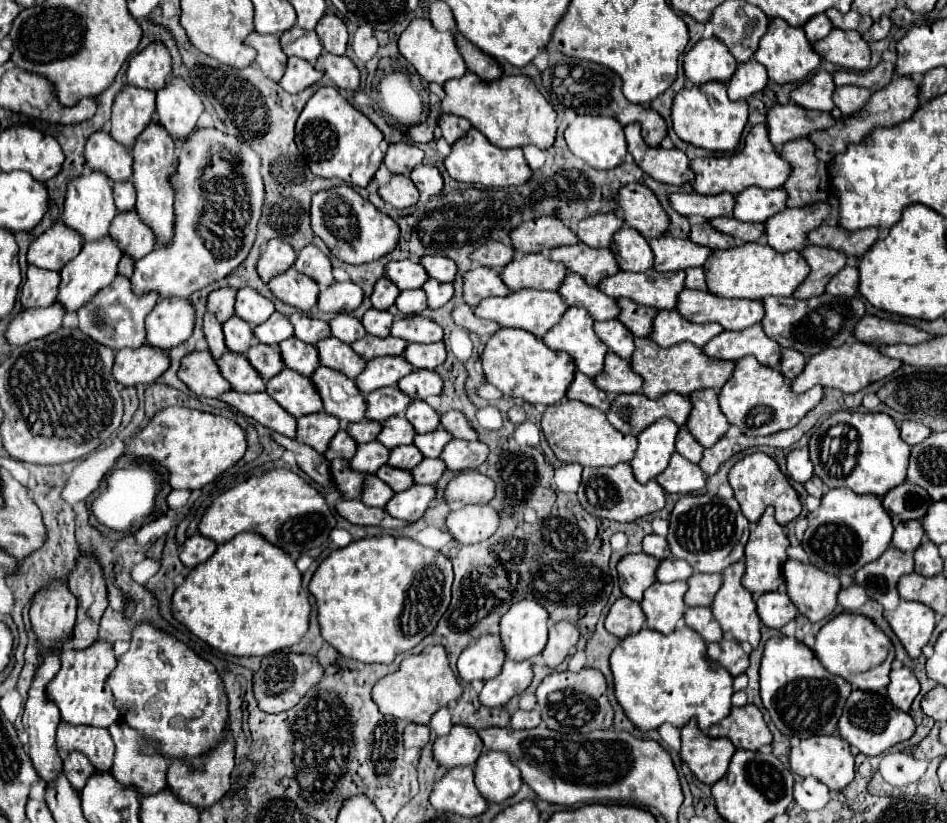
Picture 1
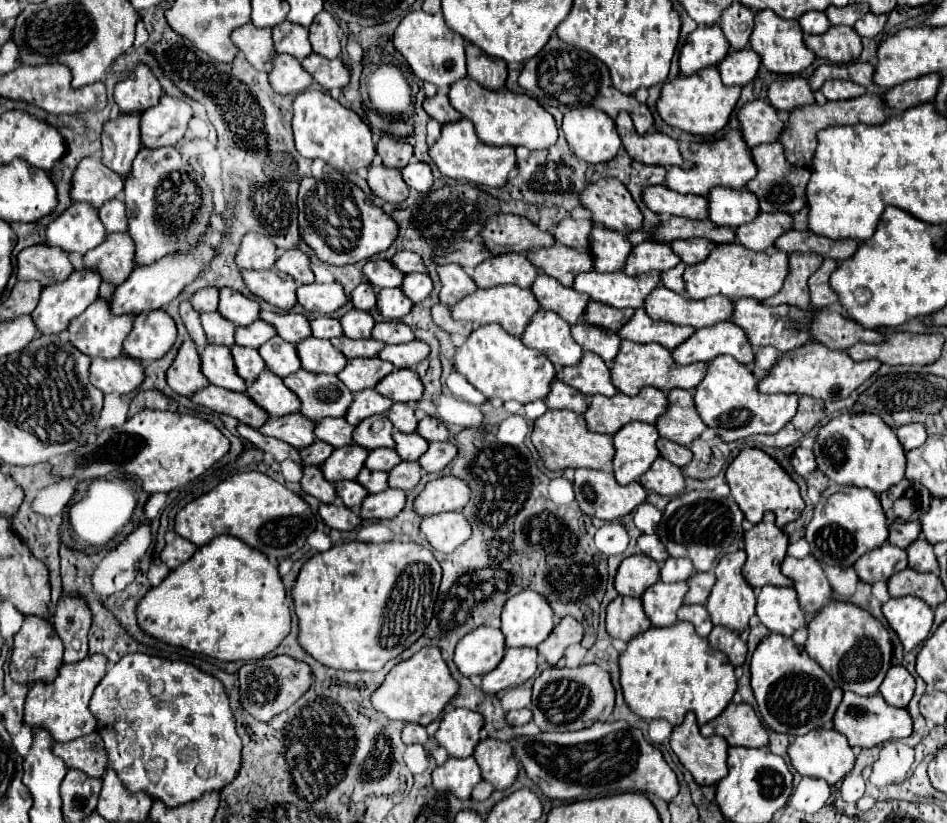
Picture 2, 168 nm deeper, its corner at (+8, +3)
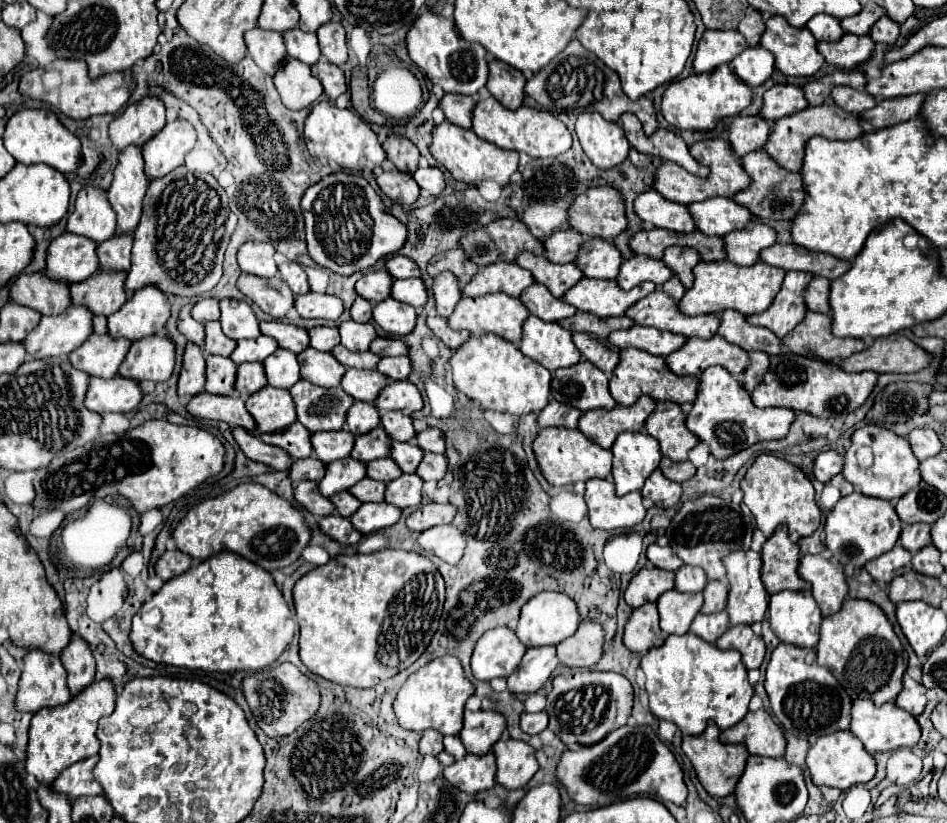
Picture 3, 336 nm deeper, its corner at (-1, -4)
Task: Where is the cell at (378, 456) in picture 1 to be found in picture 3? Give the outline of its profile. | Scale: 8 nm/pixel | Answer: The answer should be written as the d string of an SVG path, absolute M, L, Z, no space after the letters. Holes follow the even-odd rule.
M345 457L329 463L325 477L319 481L319 491L325 497L331 497L333 493L339 493L339 491L347 491L367 475L365 467L367 467L365 463L353 457Z

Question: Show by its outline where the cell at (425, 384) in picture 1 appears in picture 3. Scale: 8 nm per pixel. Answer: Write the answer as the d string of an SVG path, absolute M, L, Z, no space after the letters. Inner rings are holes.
M407 379L407 381L391 381L379 395L377 399L377 409L387 411L387 409L399 409L399 411L419 411L423 409L423 397L419 389Z

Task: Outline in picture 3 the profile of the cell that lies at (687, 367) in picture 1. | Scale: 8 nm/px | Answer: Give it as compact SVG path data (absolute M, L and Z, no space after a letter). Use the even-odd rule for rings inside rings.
M625 349L621 351L621 361L609 381L609 391L619 405L633 405L641 395L649 395L655 401L693 403L693 399L697 397L697 377L677 377L673 375L673 371L669 371L663 357L649 355L641 349Z

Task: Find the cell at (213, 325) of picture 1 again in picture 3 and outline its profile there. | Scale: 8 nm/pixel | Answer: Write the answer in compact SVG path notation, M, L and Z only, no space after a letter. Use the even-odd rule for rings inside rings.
M185 305L179 313L179 331L191 341L191 343L197 343L201 345L203 339L205 339L205 331L203 331L203 325L197 323L193 317L191 317L191 307L193 305Z

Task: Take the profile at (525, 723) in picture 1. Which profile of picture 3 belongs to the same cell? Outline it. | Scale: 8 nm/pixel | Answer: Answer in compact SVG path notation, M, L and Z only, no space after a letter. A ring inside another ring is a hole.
M523 713L521 715L521 729L529 735L537 735L547 727L547 713Z

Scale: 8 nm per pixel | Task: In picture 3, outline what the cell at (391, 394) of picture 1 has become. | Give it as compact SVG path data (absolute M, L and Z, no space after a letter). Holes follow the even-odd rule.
M355 401L353 407L347 411L347 427L353 435L369 433L379 425L379 411L373 403Z

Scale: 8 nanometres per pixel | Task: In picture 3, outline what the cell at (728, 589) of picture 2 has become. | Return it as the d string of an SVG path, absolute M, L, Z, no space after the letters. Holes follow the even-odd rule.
M735 551L725 559L729 597L729 625L751 625L763 621L767 613L767 591L761 583L761 555L755 551Z

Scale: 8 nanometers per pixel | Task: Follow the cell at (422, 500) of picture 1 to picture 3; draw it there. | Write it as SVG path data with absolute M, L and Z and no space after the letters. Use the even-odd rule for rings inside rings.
M363 503L353 515L351 523L357 531L363 535L369 535L373 531L385 529L389 525L395 525L401 517L401 509L393 507L391 503Z

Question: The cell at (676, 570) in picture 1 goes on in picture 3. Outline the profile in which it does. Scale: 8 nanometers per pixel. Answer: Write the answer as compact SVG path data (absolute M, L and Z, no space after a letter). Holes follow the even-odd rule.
M683 565L675 573L675 589L677 591L695 593L695 591L703 591L705 585L707 585L707 575L705 575L705 571L701 571L701 567Z

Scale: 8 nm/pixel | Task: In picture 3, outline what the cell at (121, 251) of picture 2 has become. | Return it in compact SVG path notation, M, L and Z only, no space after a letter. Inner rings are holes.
M97 271L81 283L73 283L71 301L87 305L95 315L111 315L125 301L125 279L127 271Z

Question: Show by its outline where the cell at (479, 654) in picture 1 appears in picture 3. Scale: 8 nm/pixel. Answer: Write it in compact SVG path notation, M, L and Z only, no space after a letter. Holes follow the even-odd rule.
M507 627L485 631L471 657L473 677L509 677L519 665L525 649L527 647L517 639L515 631Z

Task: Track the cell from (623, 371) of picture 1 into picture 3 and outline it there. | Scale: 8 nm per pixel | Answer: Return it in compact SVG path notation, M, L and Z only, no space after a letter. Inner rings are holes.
M583 361L577 363L573 367L567 369L557 369L553 373L553 381L551 381L551 399L563 401L571 407L577 407L581 411L589 411L589 409L613 409L617 407L617 401L611 397L609 393L609 379L603 371L597 371L597 367L593 367L593 363Z

